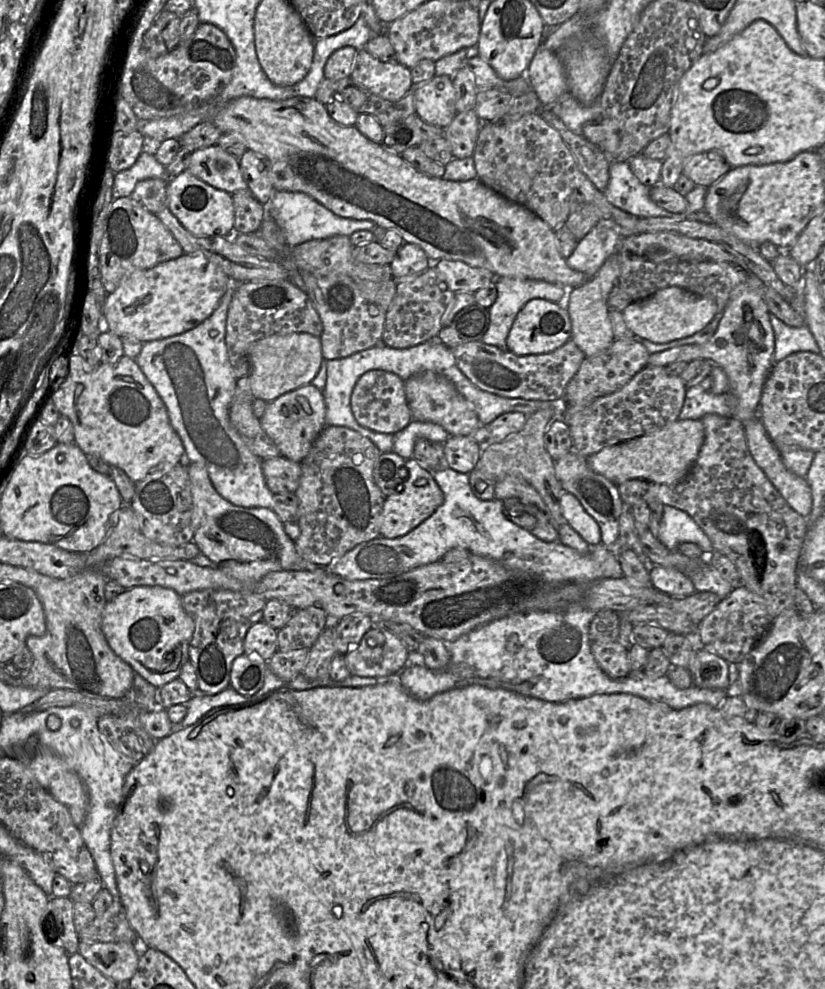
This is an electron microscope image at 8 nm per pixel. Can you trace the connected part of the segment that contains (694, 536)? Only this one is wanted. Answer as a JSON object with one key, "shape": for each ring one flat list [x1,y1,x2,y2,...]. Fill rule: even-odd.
{"shape":[[671,506,663,507,656,537,670,551,678,551,683,543,694,543,700,547,704,556,713,552,709,538,691,516]]}

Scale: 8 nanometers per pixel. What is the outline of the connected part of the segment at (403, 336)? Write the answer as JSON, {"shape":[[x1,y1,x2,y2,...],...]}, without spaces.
{"shape":[[429,266,417,275,395,280,396,294,386,313,382,342,388,347,402,349,435,339,442,329,442,317,455,293,440,278,435,266]]}

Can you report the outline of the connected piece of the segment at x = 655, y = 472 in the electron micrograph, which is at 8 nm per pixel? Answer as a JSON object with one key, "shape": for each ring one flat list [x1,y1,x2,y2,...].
{"shape":[[677,419,641,437,606,447,586,457,586,462,591,470,616,485,631,479,641,479,673,486,683,480,693,467,704,436,704,426,700,420]]}

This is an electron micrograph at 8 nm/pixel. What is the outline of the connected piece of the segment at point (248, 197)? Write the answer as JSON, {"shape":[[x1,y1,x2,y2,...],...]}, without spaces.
{"shape":[[237,191,232,195,234,205,234,231,240,234,255,233,266,215,266,207,252,193]]}

